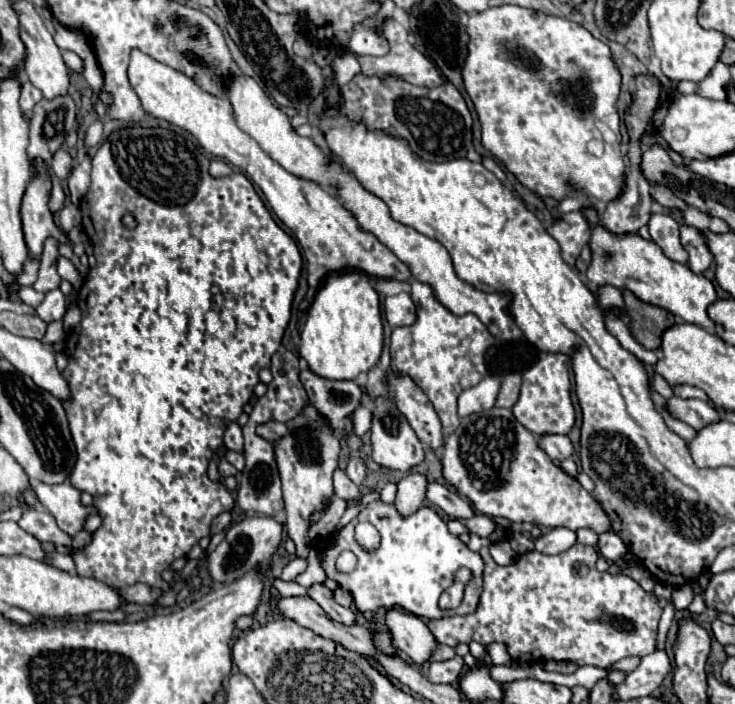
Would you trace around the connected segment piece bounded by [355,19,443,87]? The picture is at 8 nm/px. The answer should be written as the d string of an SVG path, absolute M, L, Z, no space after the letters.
M385 19L379 27L381 37L387 39L389 43L389 53L383 57L371 57L371 55L355 55L355 59L361 63L361 73L365 77L373 77L377 75L379 79L387 79L387 77L397 77L403 79L411 85L419 85L419 87L439 87L443 83L443 77L439 77L439 69L435 67L433 61L429 61L419 49L415 49L409 43L407 37L407 29L403 25L399 25L395 19Z

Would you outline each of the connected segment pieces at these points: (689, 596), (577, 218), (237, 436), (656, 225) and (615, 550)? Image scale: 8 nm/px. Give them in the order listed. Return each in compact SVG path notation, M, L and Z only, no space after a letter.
M691 584L675 588L673 591L673 603L677 609L685 609L693 601L694 593Z
M581 211L565 213L563 217L555 219L547 227L547 231L559 241L565 263L571 267L575 267L575 261L581 255L581 249L589 243L591 229L593 225L587 221L587 217Z
M229 423L225 429L225 447L231 451L241 451L243 449L243 435L241 427L237 423Z
M653 213L649 219L649 233L671 261L687 263L687 251L679 241L679 225L671 215Z
M613 531L601 533L597 547L599 547L599 553L601 553L609 563L621 559L621 557L627 553L627 545L625 545L623 539L621 539L617 533L613 533Z

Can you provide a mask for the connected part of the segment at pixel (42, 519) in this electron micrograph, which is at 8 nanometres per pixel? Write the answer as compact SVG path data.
M25 509L19 519L19 527L25 529L27 533L31 533L33 537L37 537L39 541L55 543L59 553L71 553L71 537L63 535L63 531L59 531L55 517L49 511Z

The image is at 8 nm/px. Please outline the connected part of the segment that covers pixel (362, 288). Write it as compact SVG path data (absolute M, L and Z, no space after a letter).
M363 271L331 273L323 279L315 301L309 309L307 323L299 341L299 355L307 361L309 369L325 379L355 379L361 371L369 371L377 365L383 349L383 321L379 309L379 295L371 285L371 279Z

